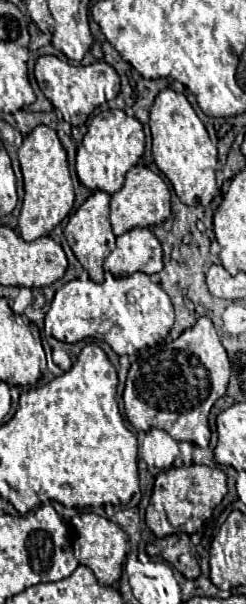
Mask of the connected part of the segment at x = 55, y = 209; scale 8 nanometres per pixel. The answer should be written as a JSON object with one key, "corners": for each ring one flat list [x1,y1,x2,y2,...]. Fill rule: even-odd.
{"corners":[[45,125,35,127,19,147,19,163,25,179,25,197,21,205,17,233,23,241,33,241,37,237,49,235,69,215,75,193,67,167,67,153,53,129]]}

